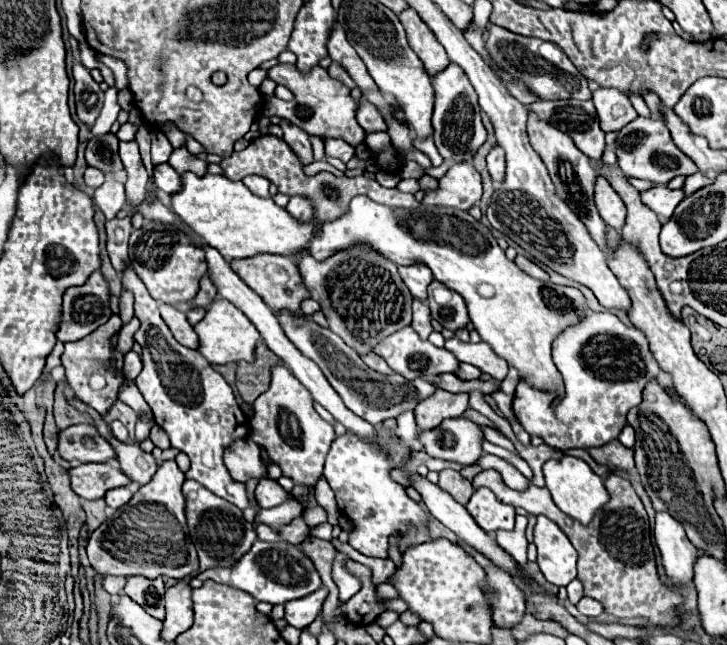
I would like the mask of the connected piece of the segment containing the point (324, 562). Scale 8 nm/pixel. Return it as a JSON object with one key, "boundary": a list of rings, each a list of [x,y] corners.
{"boundary":[[[308,536],[304,542],[302,542],[302,552],[314,562],[320,578],[322,578],[322,584],[326,586],[326,590],[330,592],[326,602],[324,602],[324,610],[322,610],[322,616],[330,620],[330,614],[332,614],[332,602],[336,604],[338,602],[338,592],[336,592],[336,584],[330,576],[330,568],[332,568],[332,558],[336,556],[336,548],[326,542],[326,540],[320,540],[320,538],[314,538],[314,536]]]}

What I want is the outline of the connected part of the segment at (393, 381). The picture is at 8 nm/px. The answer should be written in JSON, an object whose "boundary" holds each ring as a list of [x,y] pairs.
{"boundary":[[[280,312],[276,314],[276,318],[280,320],[286,336],[290,338],[290,342],[310,360],[314,360],[320,370],[324,372],[324,376],[328,378],[330,386],[338,392],[338,396],[342,398],[344,406],[348,410],[352,410],[356,416],[360,416],[362,420],[372,422],[372,426],[382,424],[388,418],[396,418],[400,412],[406,410],[414,410],[414,406],[418,402],[422,402],[424,398],[428,398],[436,386],[426,382],[424,378],[416,378],[416,380],[406,380],[400,374],[378,374],[374,370],[370,370],[362,358],[348,346],[344,344],[344,340],[334,334],[328,328],[320,328],[312,318],[294,318],[290,312]]]}

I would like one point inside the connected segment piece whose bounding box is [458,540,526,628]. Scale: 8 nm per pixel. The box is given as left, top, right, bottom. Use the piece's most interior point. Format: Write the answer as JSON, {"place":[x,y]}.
{"place":[508,602]}

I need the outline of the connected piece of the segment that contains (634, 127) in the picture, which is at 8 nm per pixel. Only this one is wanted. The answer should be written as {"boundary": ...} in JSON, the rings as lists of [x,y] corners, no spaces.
{"boundary":[[[638,116],[634,122],[630,122],[626,128],[618,132],[614,150],[618,154],[618,166],[630,178],[642,178],[642,180],[650,180],[656,184],[668,184],[672,178],[680,174],[690,176],[698,172],[696,164],[688,156],[684,156],[684,152],[680,152],[680,148],[672,142],[666,124],[658,118]]]}

